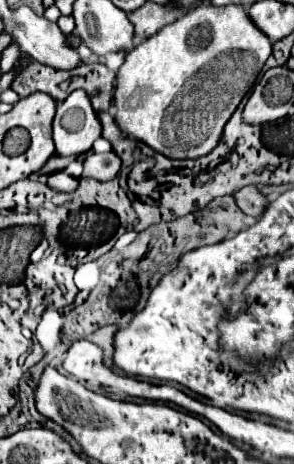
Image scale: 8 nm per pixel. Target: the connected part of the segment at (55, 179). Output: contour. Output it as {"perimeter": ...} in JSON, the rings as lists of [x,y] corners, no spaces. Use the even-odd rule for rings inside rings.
{"perimeter":[[[57,171],[57,173],[49,175],[47,185],[49,185],[53,191],[57,191],[57,193],[71,193],[71,191],[75,191],[75,189],[79,187],[79,179],[69,177],[69,175],[63,173],[63,171]]]}

